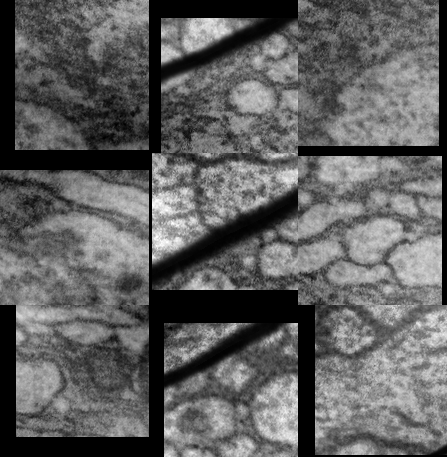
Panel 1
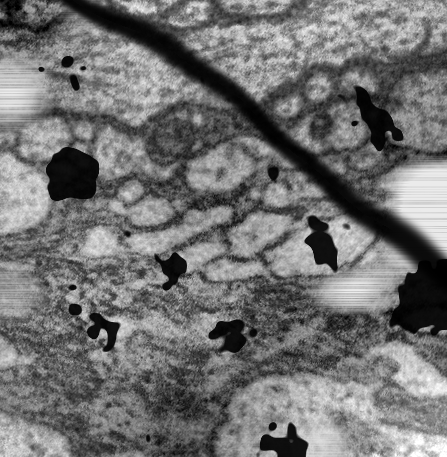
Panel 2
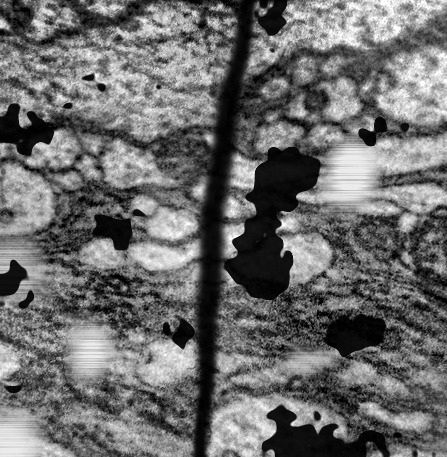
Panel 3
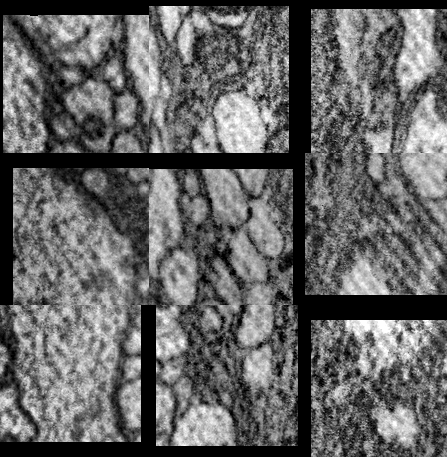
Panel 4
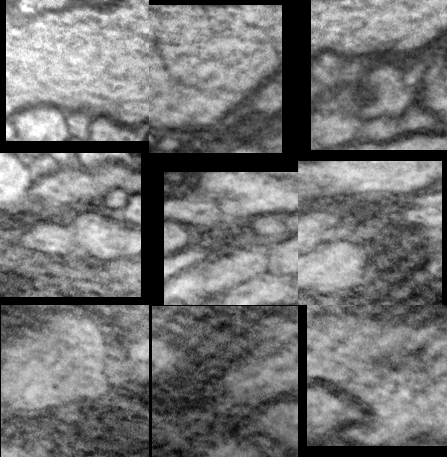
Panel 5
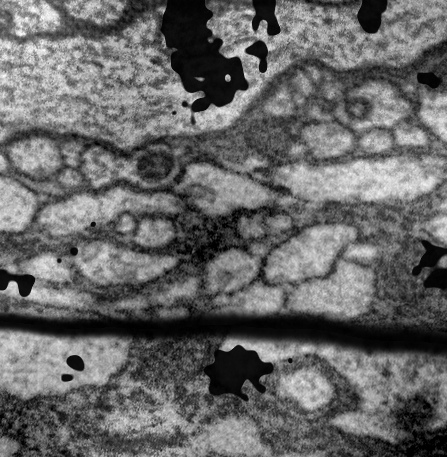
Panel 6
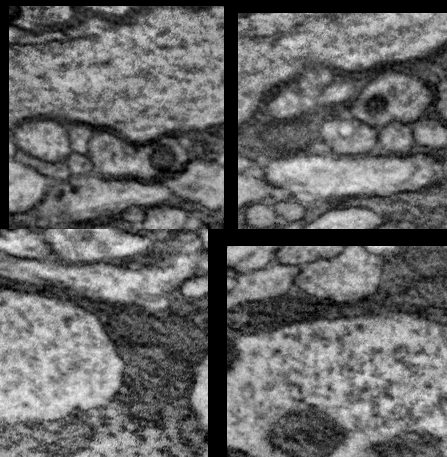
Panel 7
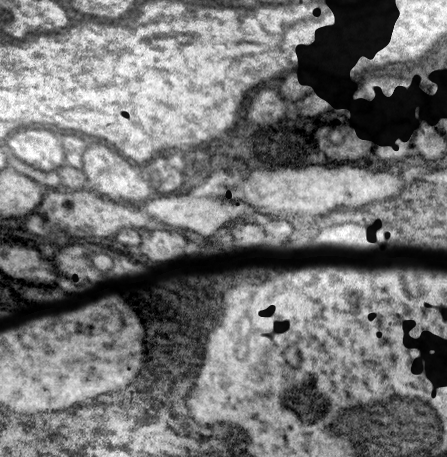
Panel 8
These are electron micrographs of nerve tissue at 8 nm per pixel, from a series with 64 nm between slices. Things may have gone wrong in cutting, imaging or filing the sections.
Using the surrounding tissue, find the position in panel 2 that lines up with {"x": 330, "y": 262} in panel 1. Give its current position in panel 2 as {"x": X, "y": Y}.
{"x": 203, "y": 263}

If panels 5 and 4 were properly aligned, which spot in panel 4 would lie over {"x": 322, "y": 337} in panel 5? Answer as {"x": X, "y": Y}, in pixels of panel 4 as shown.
{"x": 351, "y": 141}

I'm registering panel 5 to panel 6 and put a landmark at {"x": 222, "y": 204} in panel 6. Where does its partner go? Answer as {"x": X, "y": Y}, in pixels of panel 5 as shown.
{"x": 237, "y": 207}

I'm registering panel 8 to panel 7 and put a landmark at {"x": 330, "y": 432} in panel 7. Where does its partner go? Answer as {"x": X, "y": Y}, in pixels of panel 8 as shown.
{"x": 325, "y": 402}

